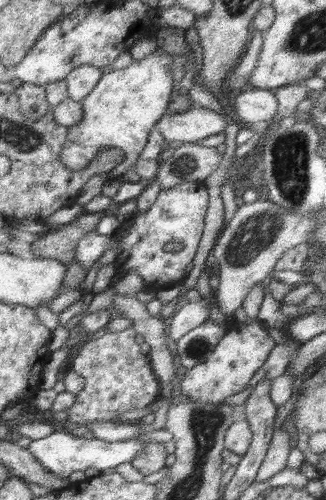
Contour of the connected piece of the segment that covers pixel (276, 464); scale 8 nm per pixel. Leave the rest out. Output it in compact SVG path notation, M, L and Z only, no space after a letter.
M272 427L272 429L273 440L271 447L264 456L263 466L259 467L253 484L269 480L271 476L286 468L288 463L288 456L292 451L291 446L289 446L289 432L283 430L283 428Z

